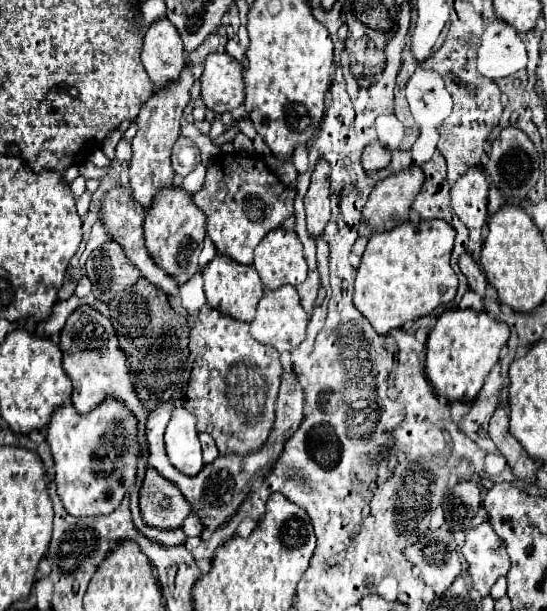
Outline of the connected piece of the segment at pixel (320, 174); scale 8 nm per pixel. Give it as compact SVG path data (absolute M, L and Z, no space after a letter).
M318 159L318 163L312 171L308 195L304 199L306 217L308 217L308 233L312 237L318 237L330 219L330 201L328 201L330 183L328 183L328 179L330 179L330 163L326 159Z

